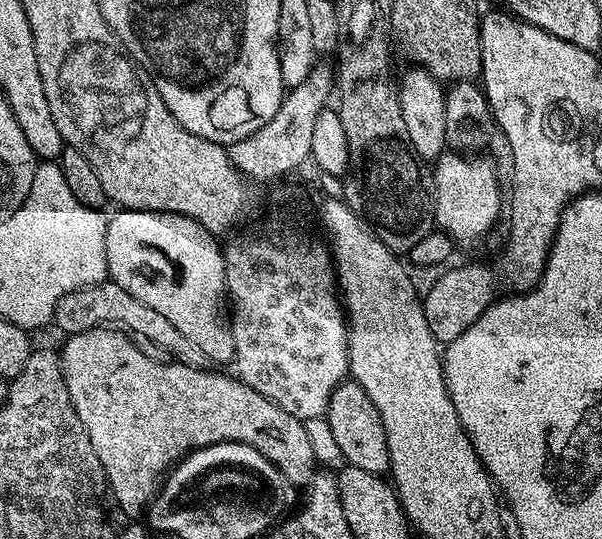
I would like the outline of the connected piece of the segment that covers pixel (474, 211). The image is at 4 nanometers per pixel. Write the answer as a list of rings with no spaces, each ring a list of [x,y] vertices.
[[[446,150],[435,161],[431,179],[435,189],[435,224],[450,237],[454,245],[473,244],[503,212],[503,196],[493,173],[493,164],[481,154],[462,154]]]

